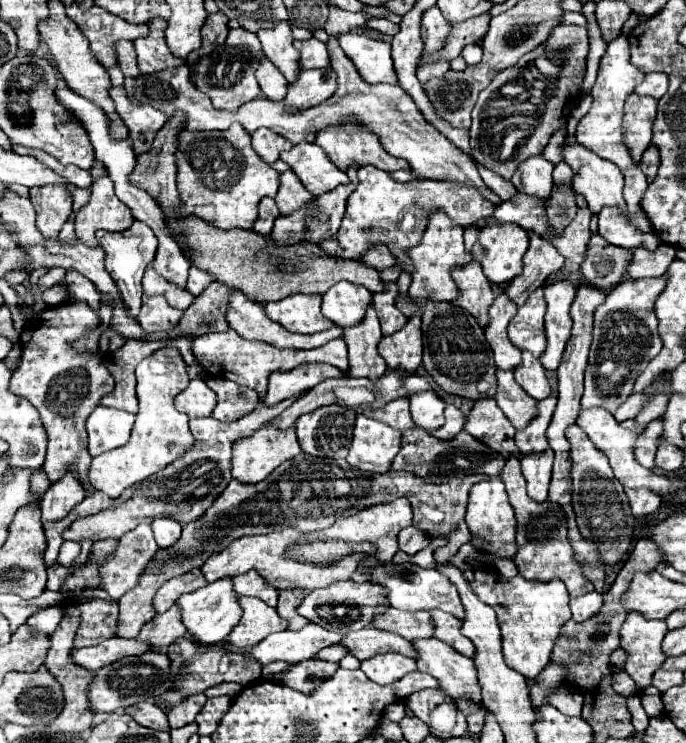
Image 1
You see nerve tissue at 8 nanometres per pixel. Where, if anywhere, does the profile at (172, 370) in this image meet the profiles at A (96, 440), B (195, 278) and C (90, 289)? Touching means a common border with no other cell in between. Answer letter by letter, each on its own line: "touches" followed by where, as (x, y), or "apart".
A: touches (120, 446)
B: apart
C: apart

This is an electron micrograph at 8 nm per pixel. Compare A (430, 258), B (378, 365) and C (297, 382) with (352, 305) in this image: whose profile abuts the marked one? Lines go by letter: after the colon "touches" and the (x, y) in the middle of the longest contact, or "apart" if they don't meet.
A: apart
B: touches (361, 321)
C: apart

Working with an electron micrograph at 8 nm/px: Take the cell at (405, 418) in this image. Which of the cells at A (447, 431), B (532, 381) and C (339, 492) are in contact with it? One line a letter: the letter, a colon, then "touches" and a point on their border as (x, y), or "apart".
A: apart
B: apart
C: apart

